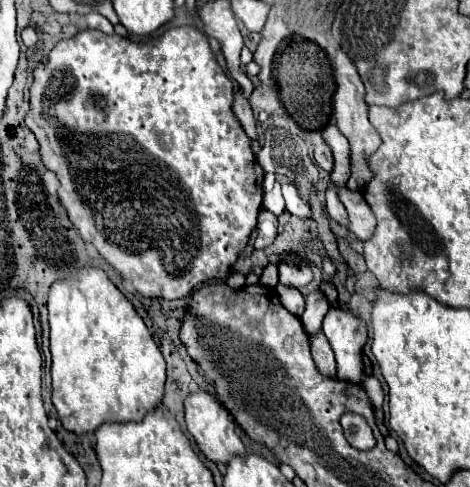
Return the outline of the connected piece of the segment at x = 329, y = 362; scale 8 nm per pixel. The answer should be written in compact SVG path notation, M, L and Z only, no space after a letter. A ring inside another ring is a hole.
M318 330L316 334L310 336L310 346L312 346L312 358L318 366L318 370L324 376L334 378L336 376L336 360L334 360L334 352L332 352L326 336L322 334L322 330Z

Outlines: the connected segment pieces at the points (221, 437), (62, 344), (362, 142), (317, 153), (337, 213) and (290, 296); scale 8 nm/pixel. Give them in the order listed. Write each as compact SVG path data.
M196 392L196 394L190 394L184 402L184 408L186 408L186 424L188 424L188 432L192 434L192 438L196 440L198 448L202 450L202 454L210 460L210 462L220 462L220 464L228 464L230 458L234 456L244 456L246 450L244 450L244 444L242 440L238 438L238 434L234 432L236 430L236 424L232 420L232 416L228 414L226 408L222 408L218 404L218 400L208 394L208 392Z
M84 268L76 278L52 284L48 312L54 388L52 404L66 430L88 434L98 430L104 422L140 422L150 410L160 406L166 382L166 362L144 320L100 268Z
M342 50L336 52L336 84L338 84L338 88L334 94L334 116L338 120L340 132L350 142L350 178L348 178L346 186L350 190L362 190L364 182L372 180L372 170L368 166L368 158L372 156L372 152L378 150L380 134L376 134L374 126L368 120L368 106L364 102L364 84L356 72L356 66Z
M318 144L314 148L314 160L318 162L318 166L326 172L332 172L332 166L334 166L334 160L332 160L332 152L328 148L328 144Z
M328 186L328 190L326 190L326 212L328 212L330 218L340 222L342 226L348 226L348 212L342 206L342 202L338 200L338 196L336 196L332 186Z
M276 286L276 292L282 300L282 304L294 314L294 316L302 316L304 312L304 296L300 294L300 290L292 290L292 288L286 288L286 286Z

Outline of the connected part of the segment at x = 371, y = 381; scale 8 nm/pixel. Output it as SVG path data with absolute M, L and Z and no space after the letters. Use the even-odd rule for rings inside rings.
M366 376L366 378L362 380L362 386L364 386L366 394L370 396L370 400L372 400L374 408L382 408L382 400L384 400L384 392L382 392L382 386L380 386L378 378L376 378L376 376Z

